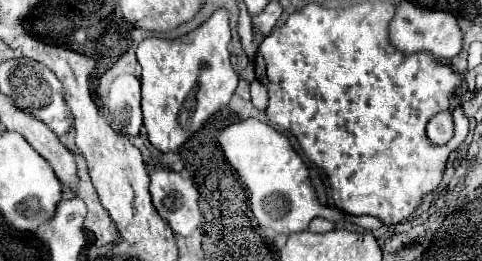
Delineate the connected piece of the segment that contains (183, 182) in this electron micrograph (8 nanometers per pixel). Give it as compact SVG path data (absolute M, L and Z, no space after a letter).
M156 164L150 172L150 194L154 208L168 220L174 234L190 236L200 226L198 190L188 176Z

